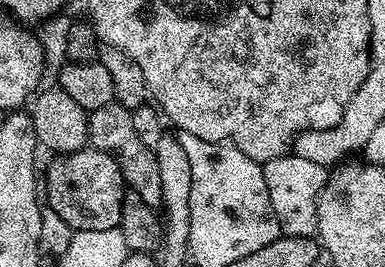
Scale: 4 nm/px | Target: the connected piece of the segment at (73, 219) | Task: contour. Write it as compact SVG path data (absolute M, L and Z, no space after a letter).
M85 148L52 158L48 171L42 174L46 200L72 231L114 229L119 227L122 200L126 193L124 177L118 164L106 152Z

